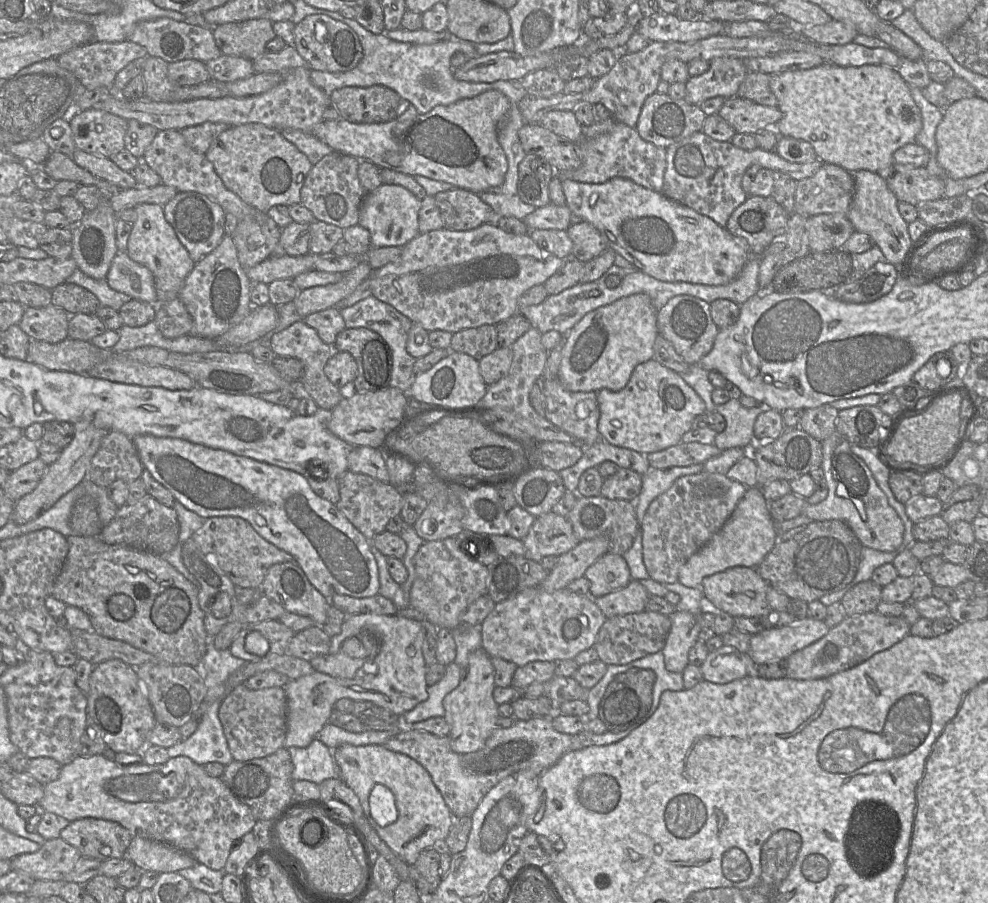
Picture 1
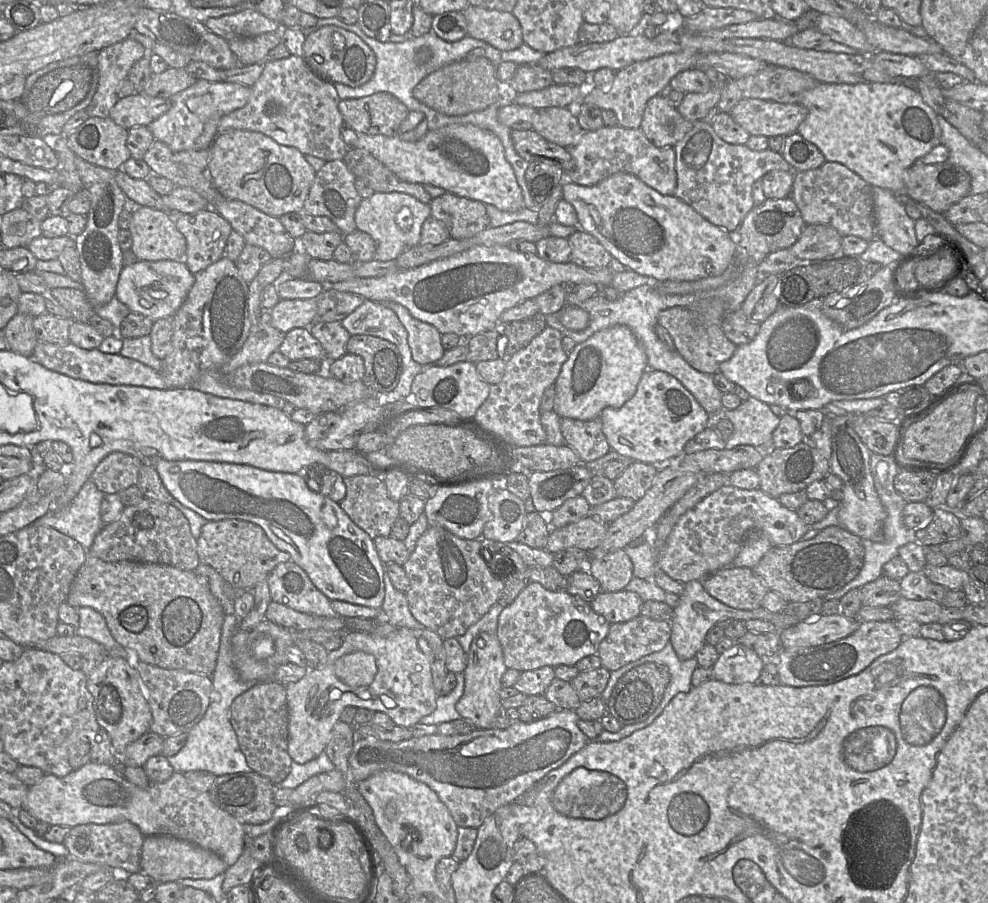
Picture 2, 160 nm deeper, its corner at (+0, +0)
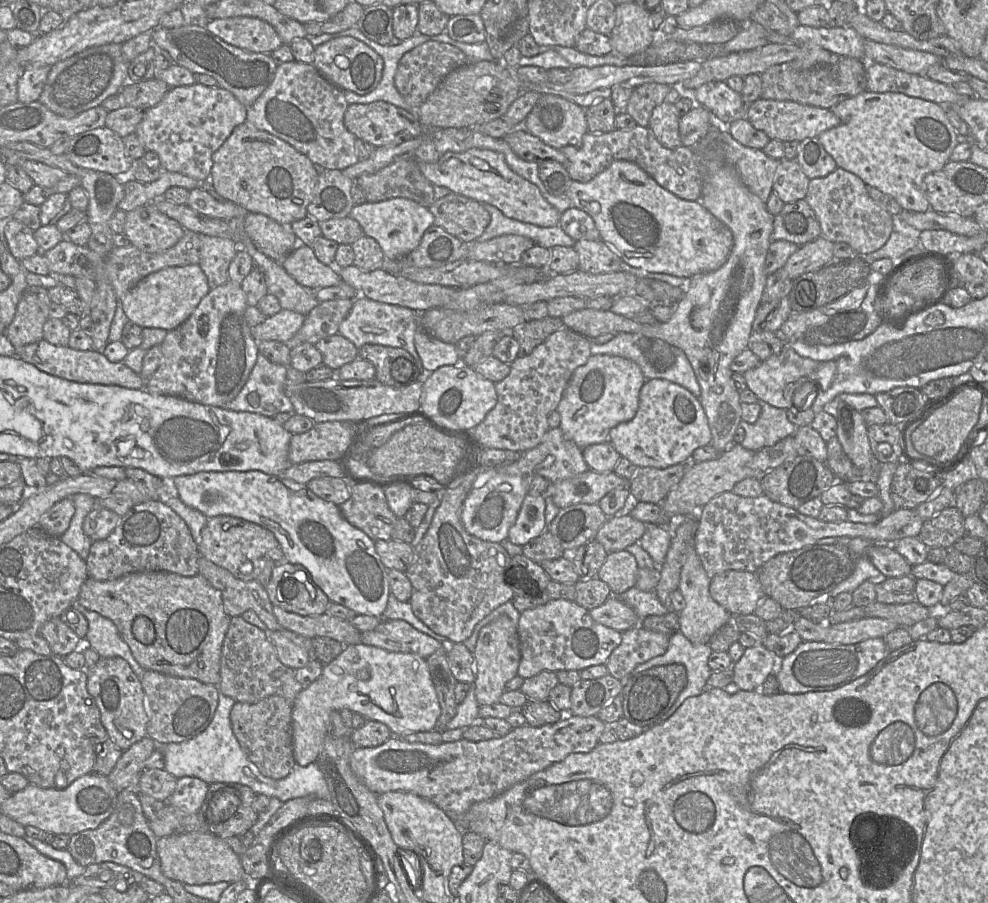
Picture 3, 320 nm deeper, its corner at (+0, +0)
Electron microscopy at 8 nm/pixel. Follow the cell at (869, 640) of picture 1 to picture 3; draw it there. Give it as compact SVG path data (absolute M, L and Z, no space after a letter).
M872 638L856 644L803 641L792 653L779 659L774 673L786 693L831 691L865 675L889 653L884 638Z

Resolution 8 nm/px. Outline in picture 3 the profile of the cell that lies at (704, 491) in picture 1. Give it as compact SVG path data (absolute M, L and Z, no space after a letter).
M730 491L715 496L701 508L694 547L708 576L713 578L727 570L756 572L775 555L817 544L826 537L860 537L872 544L895 544L903 538L918 537L924 522L916 509L895 509L872 524L824 522L774 502L764 494L747 498Z

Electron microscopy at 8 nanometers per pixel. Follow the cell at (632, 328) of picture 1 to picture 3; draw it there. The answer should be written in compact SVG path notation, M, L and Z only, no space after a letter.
M591 355L584 365L573 372L557 407L563 434L582 450L587 446L609 441L609 432L613 427L635 417L640 391L646 381L640 367L632 360L611 355Z

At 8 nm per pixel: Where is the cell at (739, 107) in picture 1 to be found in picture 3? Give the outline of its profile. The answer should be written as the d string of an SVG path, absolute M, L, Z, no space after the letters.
M759 98L747 106L746 118L757 130L763 131L770 140L781 142L802 141L818 137L822 132L839 125L839 118L829 109L800 104L794 101Z

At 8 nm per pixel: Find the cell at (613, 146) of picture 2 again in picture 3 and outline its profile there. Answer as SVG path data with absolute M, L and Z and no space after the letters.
M635 126L631 130L614 129L611 132L587 132L578 144L560 149L568 160L567 172L578 182L588 182L615 160L625 160L637 164L661 187L677 197L700 201L702 185L698 156L693 149L679 146L668 149L662 146L649 127Z

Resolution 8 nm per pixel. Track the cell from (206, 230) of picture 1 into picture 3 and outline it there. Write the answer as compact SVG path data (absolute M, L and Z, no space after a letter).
M200 234L201 248L199 266L205 273L210 289L228 282L228 269L240 249L233 238Z

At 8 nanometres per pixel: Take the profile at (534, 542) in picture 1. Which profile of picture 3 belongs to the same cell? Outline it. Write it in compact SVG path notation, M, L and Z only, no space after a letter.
M631 515L612 516L596 534L607 553L624 550L640 540L646 531L646 524Z

